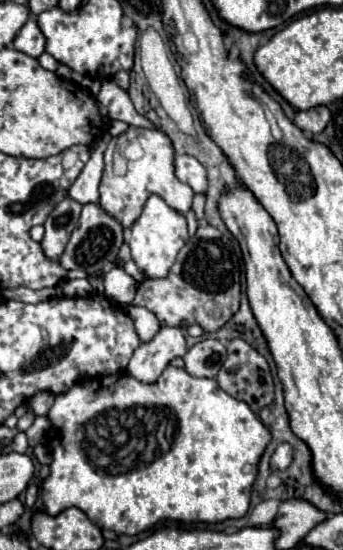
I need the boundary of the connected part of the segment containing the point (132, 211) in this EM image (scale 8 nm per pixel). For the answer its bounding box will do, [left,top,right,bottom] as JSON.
[99,126,193,228]

